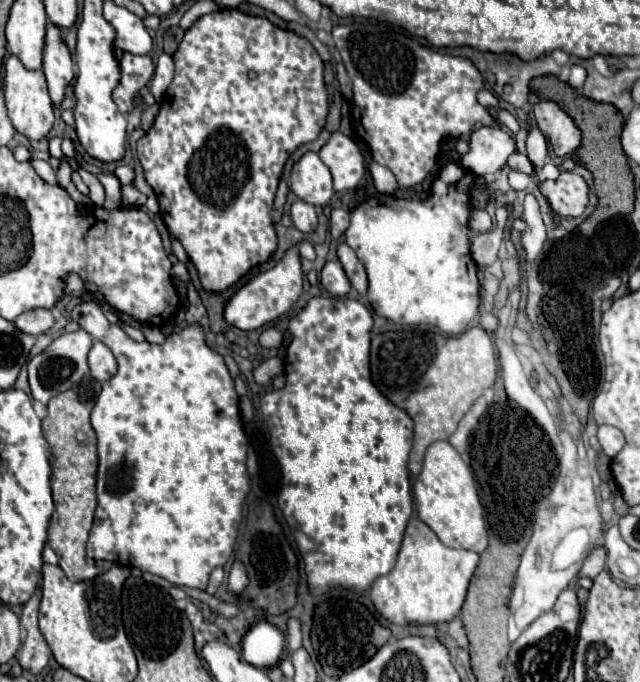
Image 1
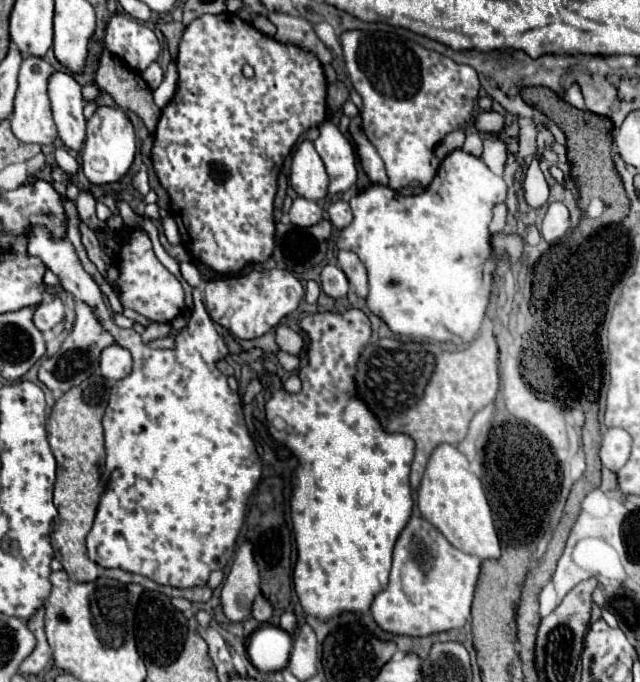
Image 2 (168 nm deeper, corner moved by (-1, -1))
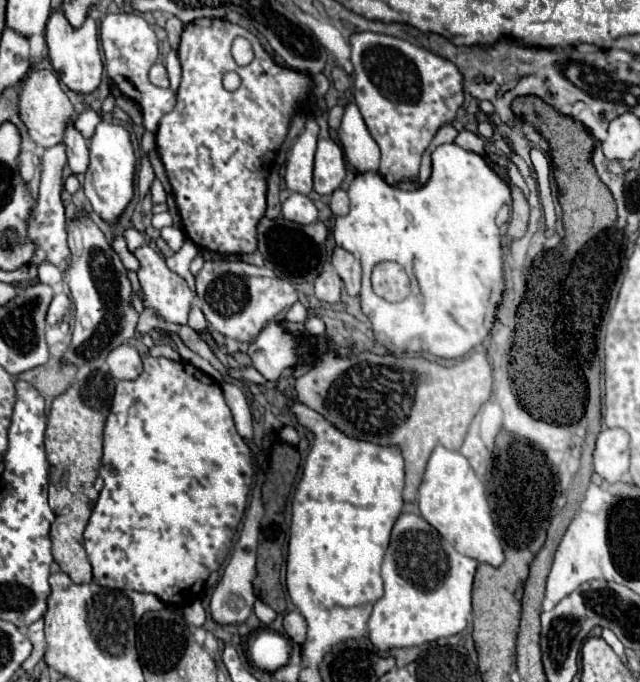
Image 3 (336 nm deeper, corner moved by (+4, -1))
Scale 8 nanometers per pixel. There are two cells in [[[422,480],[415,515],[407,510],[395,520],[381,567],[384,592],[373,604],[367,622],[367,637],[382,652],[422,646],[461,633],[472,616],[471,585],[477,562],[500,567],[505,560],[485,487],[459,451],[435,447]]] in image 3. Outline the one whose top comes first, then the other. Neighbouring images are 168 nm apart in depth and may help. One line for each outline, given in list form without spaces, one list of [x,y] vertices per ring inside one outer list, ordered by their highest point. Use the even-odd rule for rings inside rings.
[[[438,445],[427,460],[422,480],[418,487],[419,499],[414,504],[419,505],[417,513],[450,541],[459,553],[479,563],[500,567],[505,560],[502,536],[494,525],[494,518],[491,519],[493,513],[485,497],[485,487],[473,473],[469,461],[459,451]]]
[[[407,512],[395,520],[381,567],[384,592],[373,604],[367,622],[367,637],[382,652],[422,646],[461,633],[472,616],[471,585],[477,561],[455,550],[420,513]]]

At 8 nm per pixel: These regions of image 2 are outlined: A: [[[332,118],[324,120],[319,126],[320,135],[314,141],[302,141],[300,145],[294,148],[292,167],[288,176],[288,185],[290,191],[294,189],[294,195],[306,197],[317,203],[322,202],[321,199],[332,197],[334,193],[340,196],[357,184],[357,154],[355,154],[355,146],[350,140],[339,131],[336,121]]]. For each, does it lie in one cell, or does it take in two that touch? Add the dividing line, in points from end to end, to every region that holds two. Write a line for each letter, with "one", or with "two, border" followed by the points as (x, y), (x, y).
A: two, border (314, 143), (314, 148), (325, 167), (328, 180), (327, 193), (329, 195)

